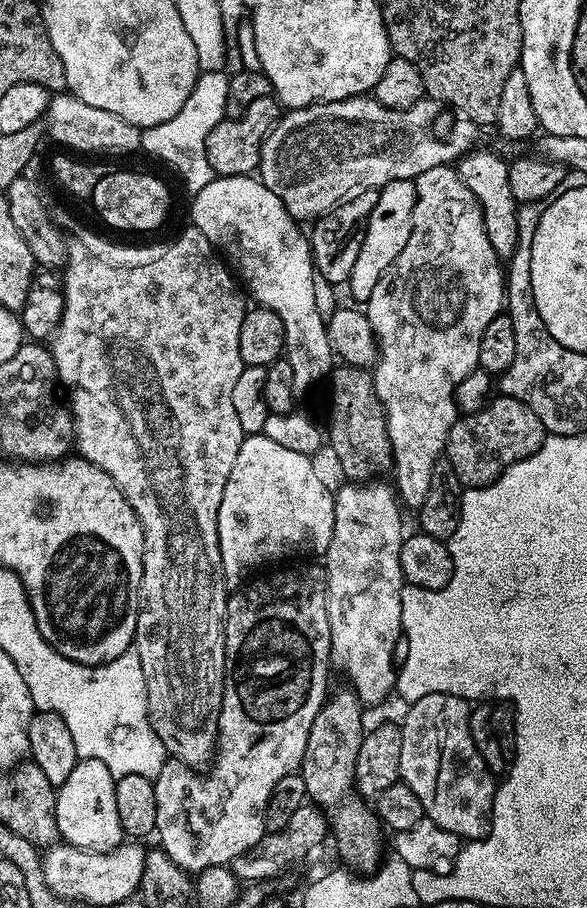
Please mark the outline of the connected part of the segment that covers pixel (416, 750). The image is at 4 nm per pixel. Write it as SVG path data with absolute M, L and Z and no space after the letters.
M431 692L407 705L408 713L400 724L402 734L402 758L400 759L400 780L418 798L425 817L433 820L442 830L450 830L465 841L480 840L492 827L492 803L498 787L497 777L482 762L470 738L469 701L454 694Z

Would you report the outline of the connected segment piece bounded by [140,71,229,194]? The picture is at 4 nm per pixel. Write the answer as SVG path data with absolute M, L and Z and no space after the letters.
M227 71L201 72L194 90L190 90L190 98L182 102L182 110L178 110L174 118L158 126L145 128L140 134L140 148L160 160L165 160L184 179L185 186L192 194L202 190L202 186L206 186L214 178L212 167L206 158L206 138L210 130L218 126L218 122L226 119L228 77Z

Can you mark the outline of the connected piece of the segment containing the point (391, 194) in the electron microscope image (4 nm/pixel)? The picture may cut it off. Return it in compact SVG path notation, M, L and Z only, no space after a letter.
M391 180L385 188L379 189L378 202L374 202L374 210L368 215L368 223L364 225L362 250L358 250L354 270L347 282L347 287L352 288L353 298L360 300L356 302L368 301L372 288L378 286L378 278L382 278L394 258L402 254L406 238L410 238L415 201L416 185L411 180Z

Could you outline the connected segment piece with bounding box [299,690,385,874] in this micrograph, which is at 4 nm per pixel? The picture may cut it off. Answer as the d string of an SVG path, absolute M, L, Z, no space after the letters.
M351 690L335 692L325 699L314 718L314 726L310 726L310 738L306 742L306 754L300 763L299 774L306 782L308 800L330 813L330 832L333 837L336 835L336 852L345 860L341 861L351 871L371 874L380 867L385 855L384 844L380 841L382 821L358 795L353 769L340 768L340 764L355 765L366 724L360 721L360 697Z

